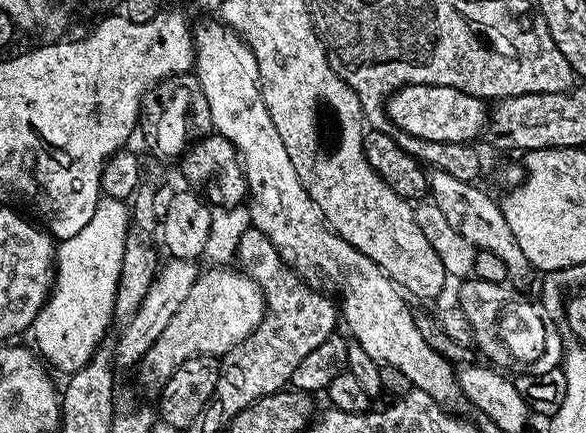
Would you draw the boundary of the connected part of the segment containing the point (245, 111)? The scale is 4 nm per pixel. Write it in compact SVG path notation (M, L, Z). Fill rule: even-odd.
M219 20L196 21L193 41L193 73L199 77L201 88L205 88L214 133L225 136L225 140L233 144L243 163L252 227L269 236L273 248L277 248L284 262L303 281L339 293L337 302L341 307L342 325L343 322L347 325L346 333L373 361L379 366L397 368L397 372L402 372L411 381L414 389L429 392L429 396L446 410L462 411L465 399L456 371L452 363L425 344L421 332L417 332L415 314L407 307L408 299L387 273L369 260L369 256L353 248L353 244L346 242L323 221L321 208L317 208L298 179L297 168L293 168L293 160L289 160L289 152L285 152L285 144L281 144L281 136L274 128L269 108L265 108L265 100L259 92L255 54L234 30Z

